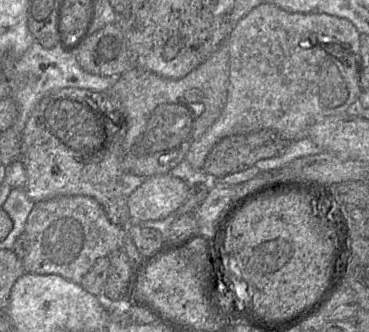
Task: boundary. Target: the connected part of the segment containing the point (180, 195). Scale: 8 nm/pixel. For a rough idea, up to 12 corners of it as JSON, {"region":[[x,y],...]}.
{"region":[[169,173],[126,199],[131,223],[176,214],[188,190]]}

